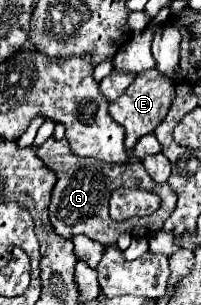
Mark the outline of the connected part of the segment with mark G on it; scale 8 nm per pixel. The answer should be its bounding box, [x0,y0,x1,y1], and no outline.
[38,138,178,246]

